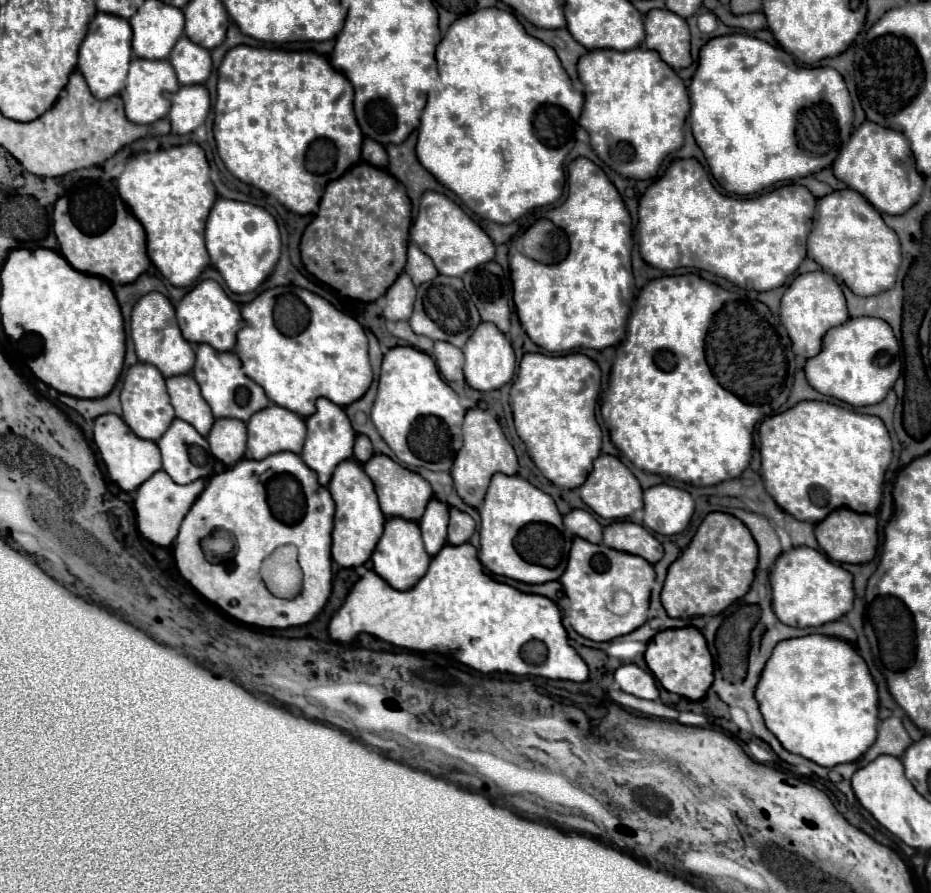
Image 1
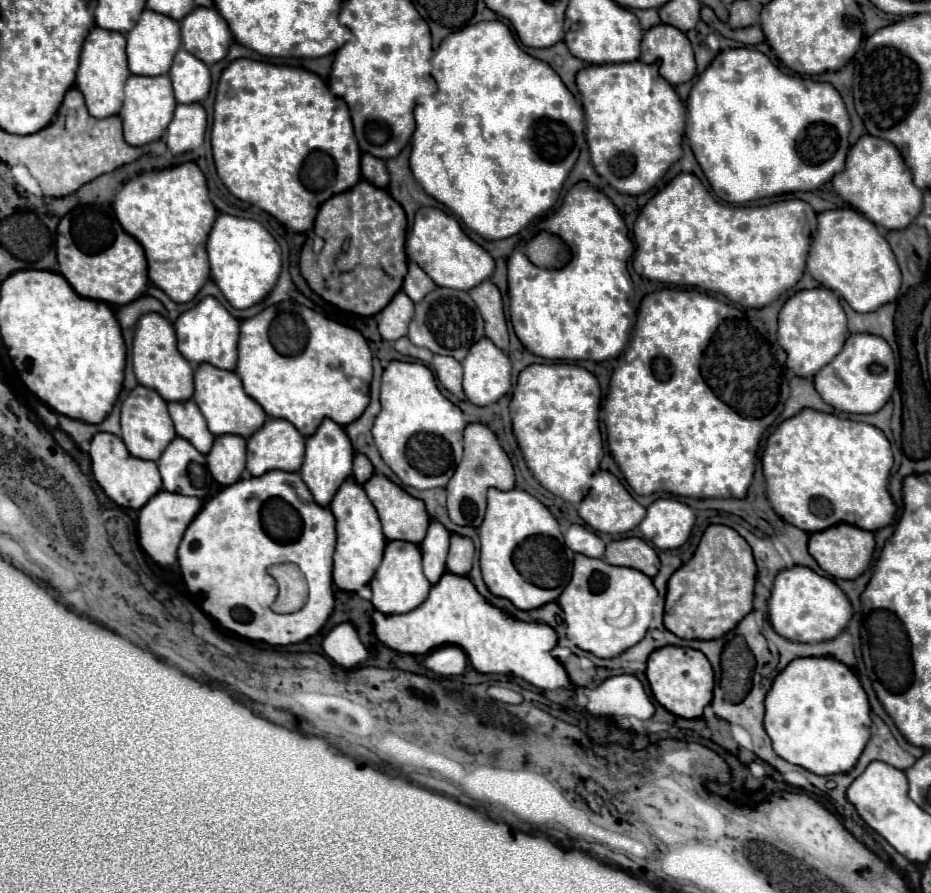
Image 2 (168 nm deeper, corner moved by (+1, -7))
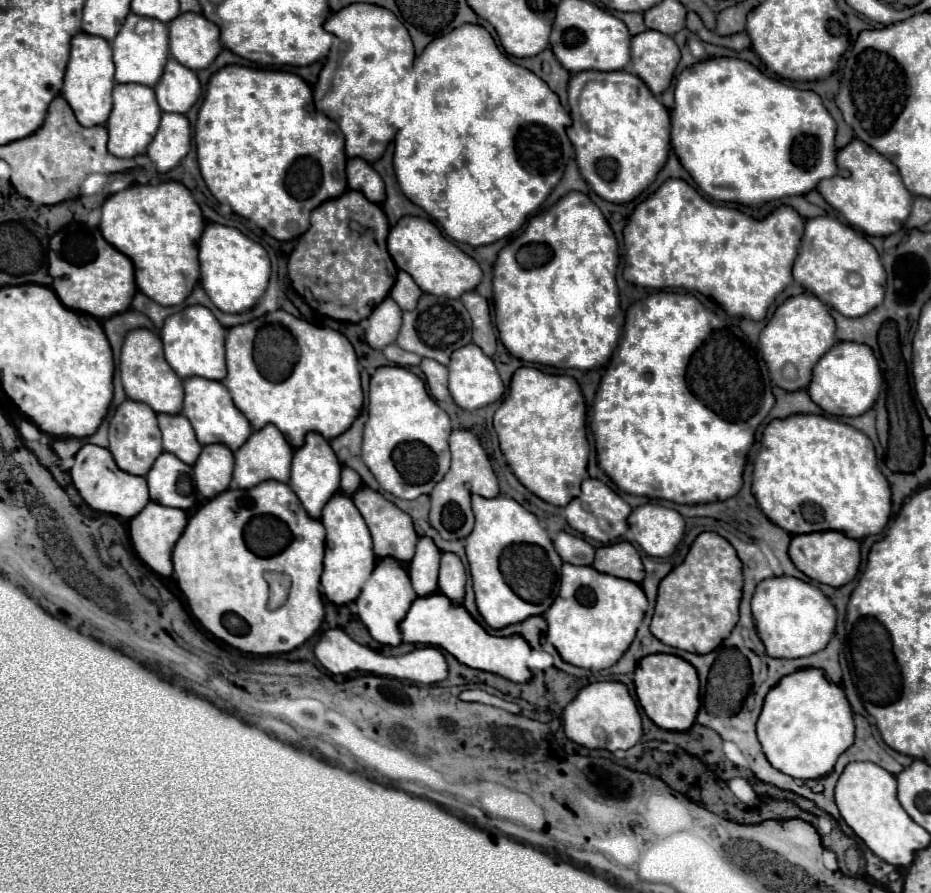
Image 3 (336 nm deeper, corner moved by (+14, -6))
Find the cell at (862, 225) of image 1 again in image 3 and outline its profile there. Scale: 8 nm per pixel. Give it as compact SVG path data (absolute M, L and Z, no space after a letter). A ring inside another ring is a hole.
M818 216L806 220L806 232L792 274L810 294L846 318L864 316L884 300L886 274L878 252L864 236L842 224L838 218Z

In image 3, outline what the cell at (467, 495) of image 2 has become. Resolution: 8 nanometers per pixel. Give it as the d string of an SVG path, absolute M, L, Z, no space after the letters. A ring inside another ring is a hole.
M454 430L450 434L450 452L452 452L452 466L444 480L434 486L430 494L430 524L438 530L444 540L460 540L466 538L474 528L474 514L470 508L472 494L482 498L496 498L498 496L498 480L494 476L492 464L480 446L478 438L468 430Z

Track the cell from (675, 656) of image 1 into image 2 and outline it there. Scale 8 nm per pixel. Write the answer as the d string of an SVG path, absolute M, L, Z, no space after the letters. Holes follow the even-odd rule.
M661 647L649 655L647 661L647 679L651 683L655 699L671 713L685 717L685 719L697 719L703 715L705 705L713 699L713 673L711 663L705 655L697 649L689 647Z

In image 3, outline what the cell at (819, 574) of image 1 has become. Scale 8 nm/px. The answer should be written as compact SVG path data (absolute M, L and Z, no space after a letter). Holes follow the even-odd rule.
M790 576L768 578L756 586L752 616L770 658L804 658L808 654L816 654L828 646L836 630L836 608L822 590Z

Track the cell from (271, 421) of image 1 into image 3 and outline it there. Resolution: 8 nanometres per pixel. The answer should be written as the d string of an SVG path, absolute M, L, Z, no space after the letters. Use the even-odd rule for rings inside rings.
M264 426L258 432L252 432L252 436L246 440L246 444L234 452L236 466L234 466L234 484L240 490L250 490L252 486L266 482L266 480L278 480L288 484L288 470L292 464L292 446L286 442L286 438L276 430L276 426Z

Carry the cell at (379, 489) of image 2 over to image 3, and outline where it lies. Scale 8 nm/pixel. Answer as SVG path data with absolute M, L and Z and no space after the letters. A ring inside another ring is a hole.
M362 486L354 496L352 496L356 508L360 510L362 518L366 520L368 528L370 528L370 534L372 534L372 540L374 540L374 554L378 558L394 558L398 560L400 564L408 564L412 560L412 554L414 554L414 548L416 548L416 542L418 542L418 536L412 528L412 518L398 510L392 502L388 502L382 494Z

